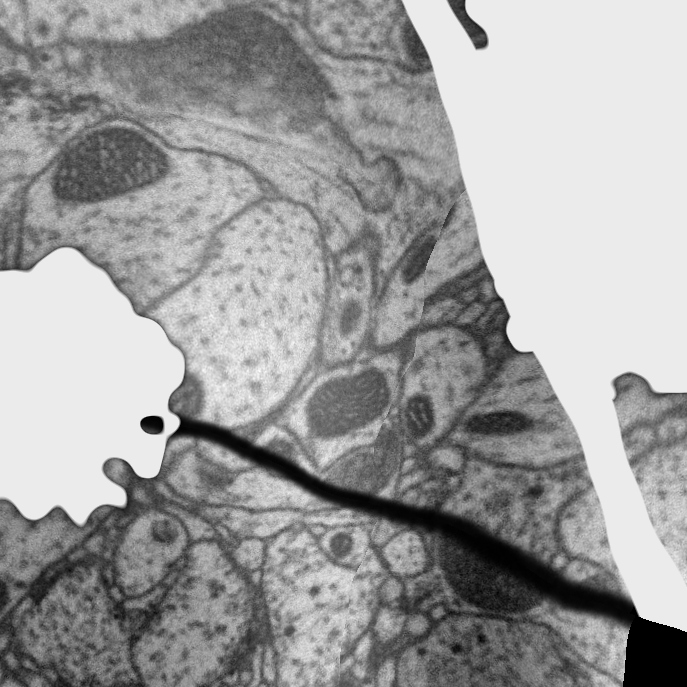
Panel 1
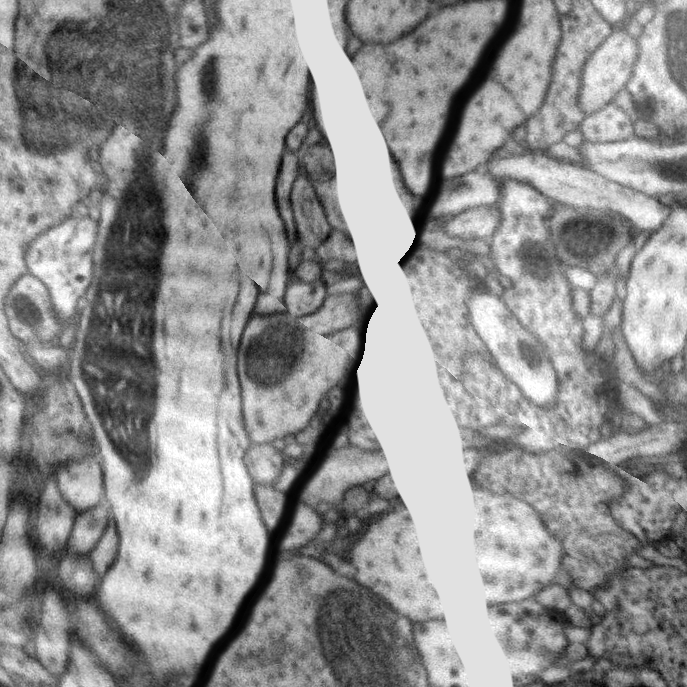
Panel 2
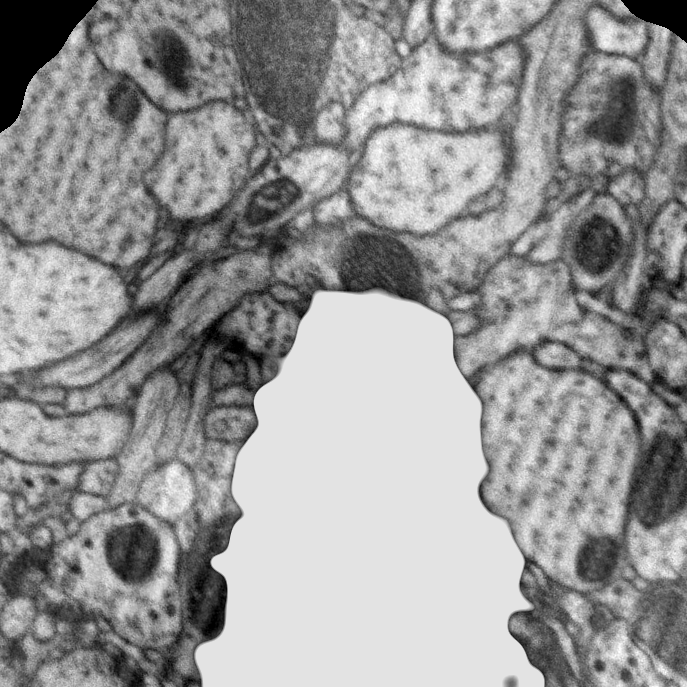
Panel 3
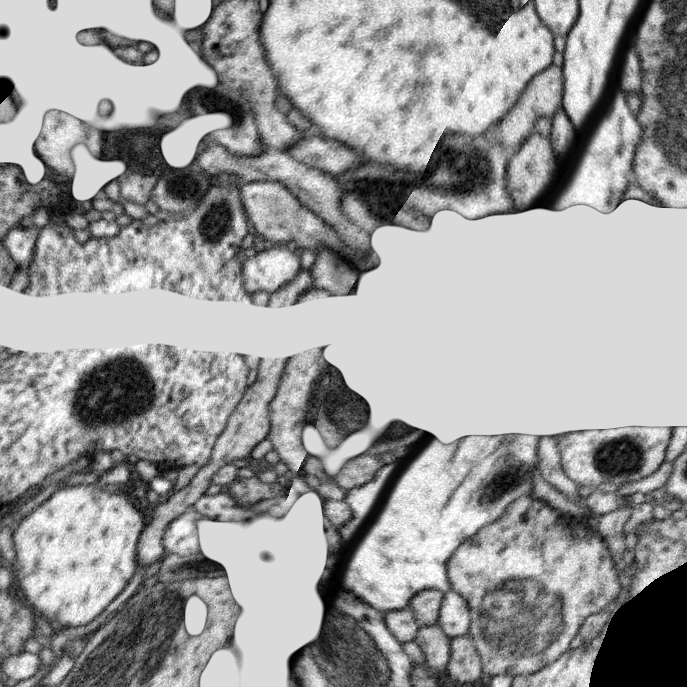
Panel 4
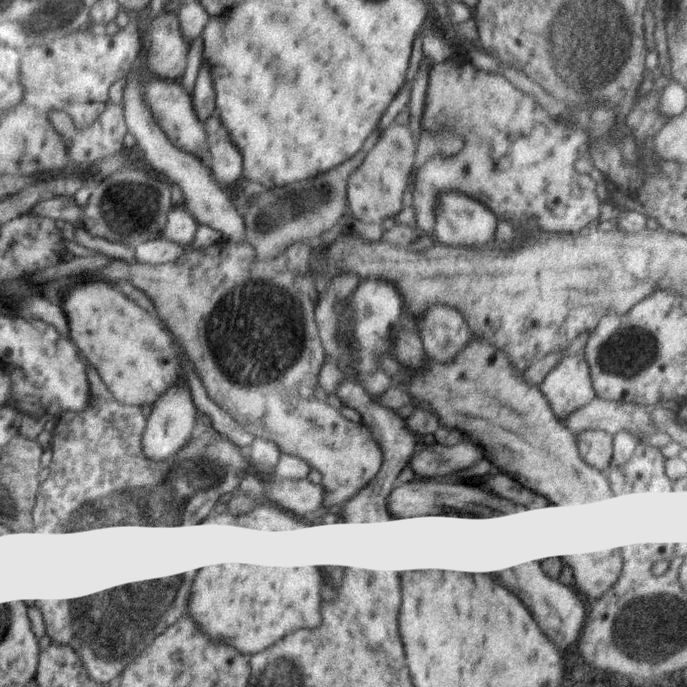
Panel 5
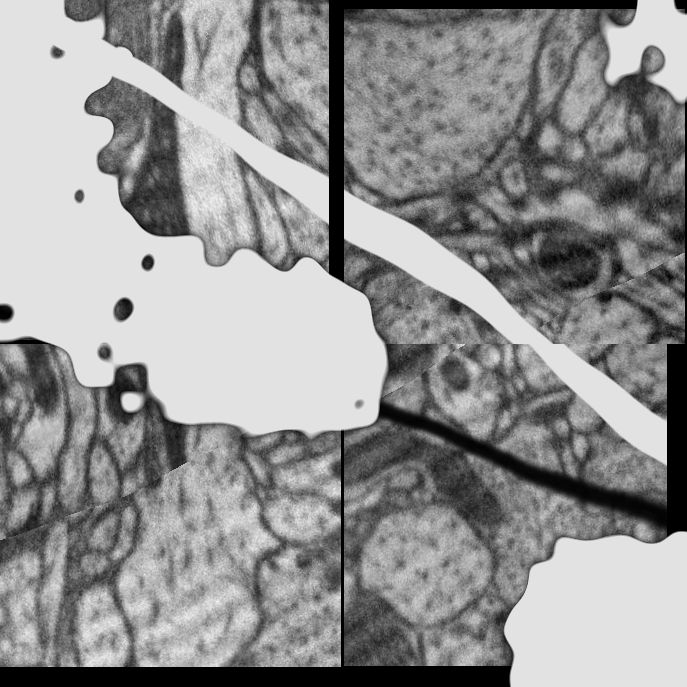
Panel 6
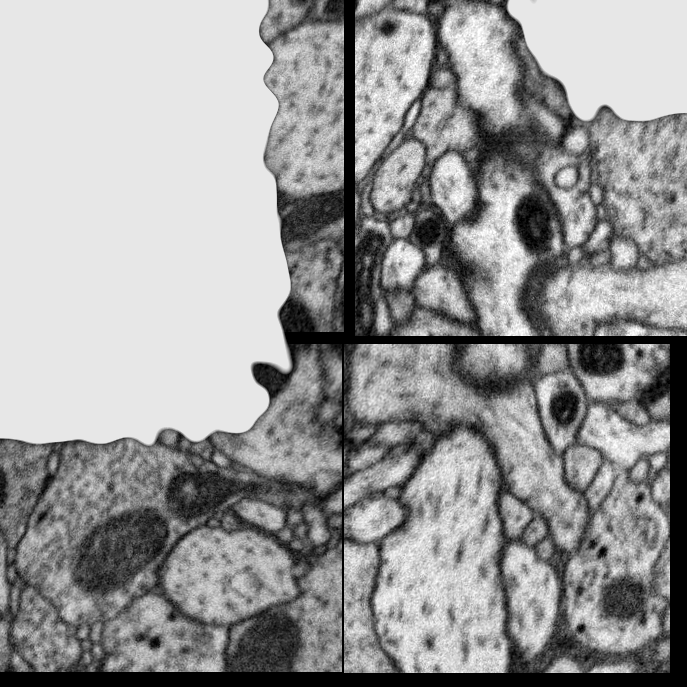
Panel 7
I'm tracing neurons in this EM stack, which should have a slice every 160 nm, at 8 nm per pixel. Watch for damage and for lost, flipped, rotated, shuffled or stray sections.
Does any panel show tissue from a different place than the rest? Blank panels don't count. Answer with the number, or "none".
1

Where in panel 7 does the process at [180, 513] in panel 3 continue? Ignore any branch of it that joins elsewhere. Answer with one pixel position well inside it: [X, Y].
[562, 401]

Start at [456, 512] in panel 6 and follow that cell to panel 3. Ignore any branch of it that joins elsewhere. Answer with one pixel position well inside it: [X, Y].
[203, 167]

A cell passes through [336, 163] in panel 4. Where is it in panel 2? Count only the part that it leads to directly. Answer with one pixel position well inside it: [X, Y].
[565, 183]

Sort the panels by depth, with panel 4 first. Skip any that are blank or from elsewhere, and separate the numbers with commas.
4, 2, 6, 7, 5, 3

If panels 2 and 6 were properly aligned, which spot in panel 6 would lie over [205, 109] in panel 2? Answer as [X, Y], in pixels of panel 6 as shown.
[176, 56]

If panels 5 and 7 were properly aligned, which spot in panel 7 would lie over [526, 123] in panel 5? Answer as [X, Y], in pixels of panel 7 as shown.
[540, 127]

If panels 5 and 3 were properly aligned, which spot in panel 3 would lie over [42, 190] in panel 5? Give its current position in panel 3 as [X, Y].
[647, 166]

